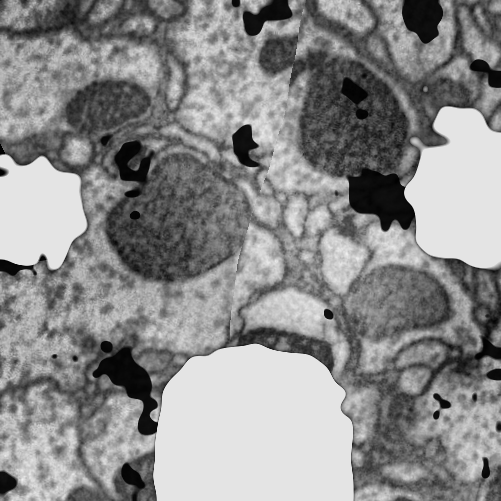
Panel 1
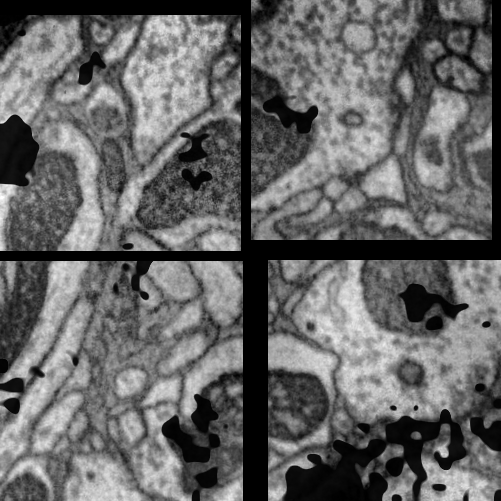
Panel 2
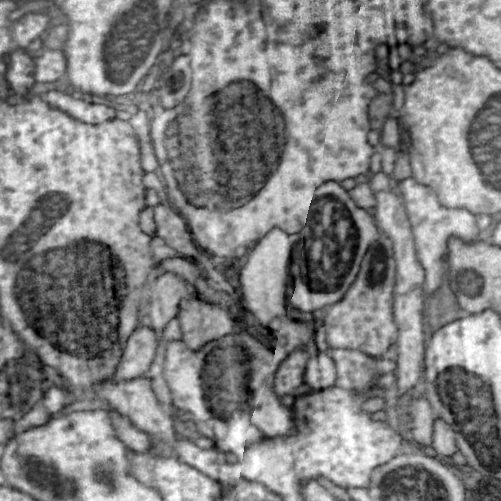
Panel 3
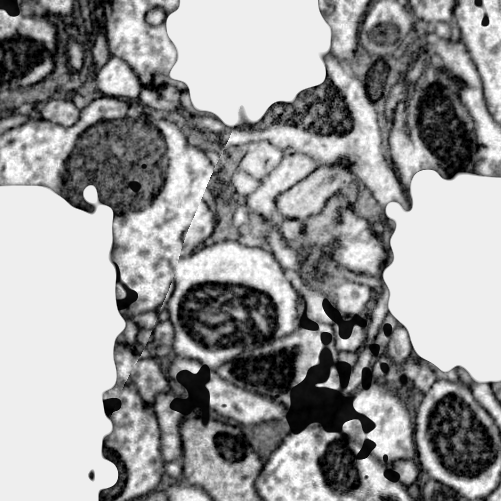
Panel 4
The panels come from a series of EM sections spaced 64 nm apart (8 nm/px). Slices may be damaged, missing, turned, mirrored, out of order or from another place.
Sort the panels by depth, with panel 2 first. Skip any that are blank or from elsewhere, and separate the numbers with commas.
2, 4, 3, 1

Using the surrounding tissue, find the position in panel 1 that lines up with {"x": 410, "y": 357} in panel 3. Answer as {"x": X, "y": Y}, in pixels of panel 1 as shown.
{"x": 381, "y": 468}

